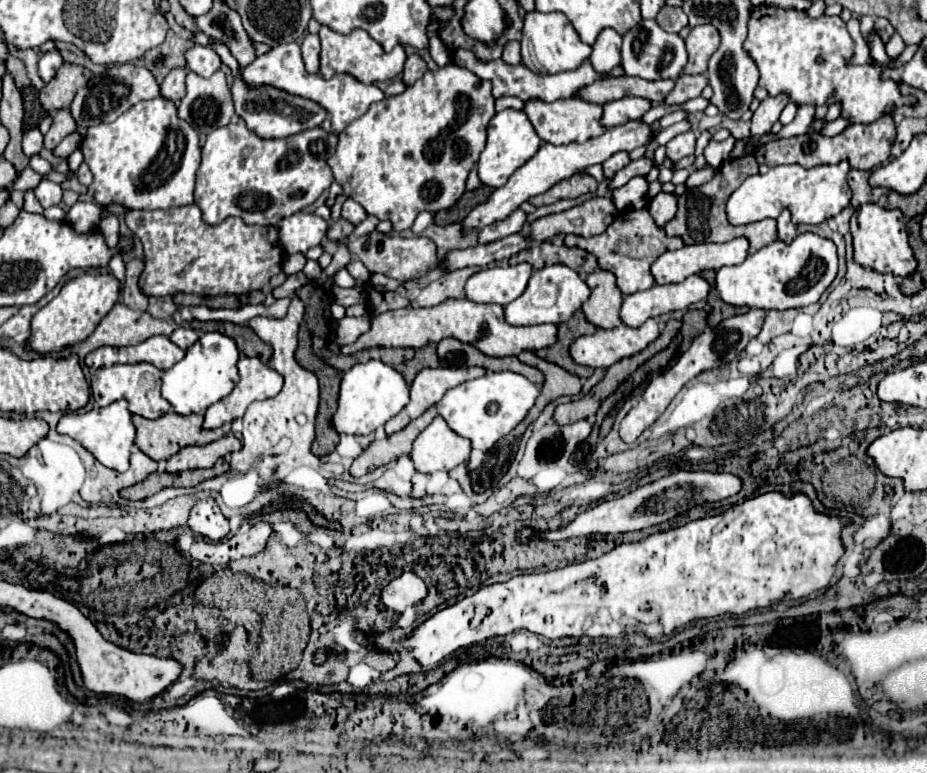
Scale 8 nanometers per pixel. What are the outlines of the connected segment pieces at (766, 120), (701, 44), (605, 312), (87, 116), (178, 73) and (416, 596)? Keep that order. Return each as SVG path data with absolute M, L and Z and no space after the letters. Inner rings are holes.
M779 93L777 97L767 97L765 101L761 101L759 109L753 113L751 119L751 135L749 135L749 143L745 145L745 153L753 153L757 149L759 137L771 131L773 123L779 121L779 115L787 103L789 103L787 93Z
M699 25L693 27L685 39L687 45L687 53L689 53L689 61L683 69L683 73L687 75L697 75L697 73L705 73L707 71L707 63L709 57L717 51L719 47L719 31L711 25Z
M597 269L585 279L585 283L591 289L589 299L583 303L585 319L601 329L619 327L619 307L623 295L615 285L615 275L611 275L611 271Z
M125 63L125 65L113 65L109 67L109 71L93 77L83 89L77 91L69 111L79 131L85 131L99 123L111 123L121 113L125 113L131 105L145 101L145 99L153 99L153 97L159 97L159 85L155 83L155 77L143 67Z
M175 69L163 79L161 97L169 99L169 101L173 101L177 105L183 95L185 95L185 71L183 69Z
M403 573L393 579L381 593L381 601L395 613L403 613L405 609L421 603L427 597L427 585L415 573Z

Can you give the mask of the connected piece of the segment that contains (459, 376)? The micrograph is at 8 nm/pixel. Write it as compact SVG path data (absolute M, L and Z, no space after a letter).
M437 367L437 369L419 371L411 385L411 401L399 415L395 415L395 419L389 419L385 423L385 433L393 435L405 429L413 419L423 415L431 405L439 403L449 389L483 375L485 375L483 367L461 367L461 369Z

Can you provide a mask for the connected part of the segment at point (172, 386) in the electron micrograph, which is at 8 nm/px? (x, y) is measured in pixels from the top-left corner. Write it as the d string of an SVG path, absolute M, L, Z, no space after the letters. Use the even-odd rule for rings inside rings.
M203 333L195 345L191 345L185 357L175 363L163 375L161 395L171 403L175 413L191 415L191 413L205 413L205 409L223 397L227 397L239 381L237 373L237 359L239 351L231 337L223 333Z

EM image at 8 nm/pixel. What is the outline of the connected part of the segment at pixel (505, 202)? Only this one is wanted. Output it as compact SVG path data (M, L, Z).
M631 121L631 123L625 123L625 125L619 125L619 127L613 127L609 131L605 131L601 137L593 137L593 139L587 139L585 143L567 143L567 145L551 145L551 143L543 143L539 147L539 151L535 153L535 157L531 157L525 165L521 165L511 177L509 181L495 189L489 199L477 207L473 207L473 211L461 221L461 231L463 233L469 233L473 229L481 231L483 227L491 225L491 223L497 223L497 221L503 221L507 219L523 201L527 201L529 197L533 195L539 195L543 191L547 191L549 187L553 187L555 183L563 181L563 179L569 179L571 175L575 175L577 171L583 171L585 167L589 165L595 165L595 163L603 163L607 161L613 153L619 153L619 151L633 151L635 147L641 147L641 145L647 145L651 141L653 133L649 131L649 125L641 123L641 121Z

